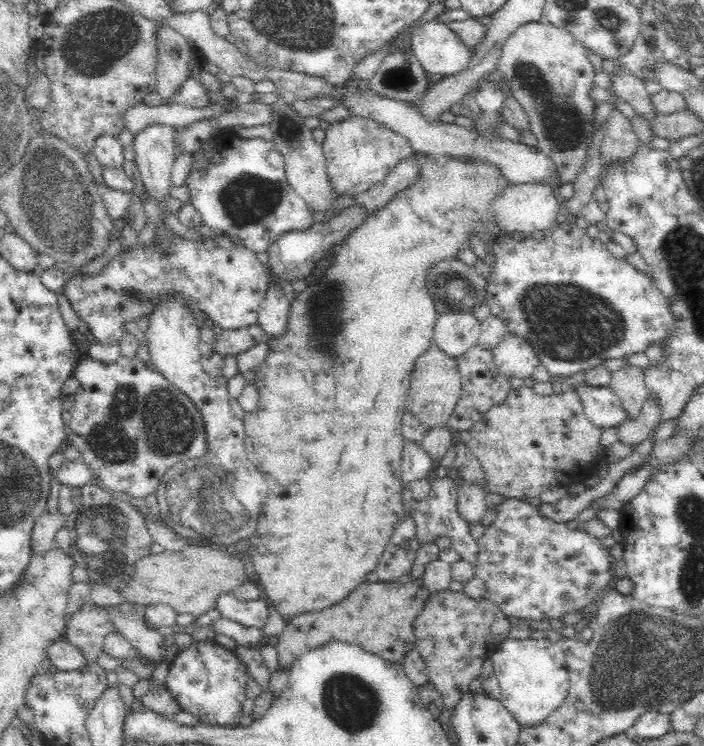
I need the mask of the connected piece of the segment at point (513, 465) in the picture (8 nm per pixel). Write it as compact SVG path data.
M525 385L512 389L504 402L492 406L483 420L458 432L457 437L466 442L480 460L484 474L483 487L487 494L498 494L505 499L539 499L550 486L562 484L568 476L576 478L578 483L597 472L596 462L603 460L605 453L605 448L600 446L601 433L586 417L578 387L572 386L559 394L546 396Z

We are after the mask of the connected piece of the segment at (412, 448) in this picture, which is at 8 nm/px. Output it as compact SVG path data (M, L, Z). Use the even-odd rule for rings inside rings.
M404 439L401 454L401 474L404 485L416 478L431 477L436 463L418 442Z

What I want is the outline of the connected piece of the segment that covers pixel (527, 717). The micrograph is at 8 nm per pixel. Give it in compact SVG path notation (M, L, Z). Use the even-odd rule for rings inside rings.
M504 638L490 654L500 686L500 701L522 729L538 726L560 706L567 691L567 662L564 651L550 639Z

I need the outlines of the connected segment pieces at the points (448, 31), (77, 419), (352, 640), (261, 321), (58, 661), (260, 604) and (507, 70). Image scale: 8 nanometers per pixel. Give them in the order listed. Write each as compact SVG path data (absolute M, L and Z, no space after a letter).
M432 18L412 30L410 46L432 76L452 76L470 67L473 52L458 38L449 21Z
M86 352L80 354L73 366L73 377L80 383L80 390L75 394L74 409L69 412L72 420L67 424L68 444L82 453L86 466L115 495L120 493L134 500L146 499L158 491L172 467L200 461L211 454L206 420L200 407L160 371L122 354L114 362L104 362Z
M424 575L401 584L396 581L366 581L358 585L348 598L322 612L303 613L272 642L275 645L280 672L288 672L301 654L312 652L330 642L344 642L360 647L392 664L404 664L408 654L416 650L415 622L424 612L432 596Z
M270 287L268 296L260 306L258 324L267 336L273 340L288 332L290 320L290 301L279 287Z
M64 632L58 638L48 641L41 648L41 653L57 671L68 672L84 665L82 654L70 644Z
M224 594L216 602L222 616L246 626L263 629L268 618L268 603L263 598L258 600L236 600L231 594Z
M547 21L528 22L513 30L502 43L493 75L510 87L511 96L516 98L520 108L526 112L529 132L537 138L536 149L549 158L559 172L561 183L572 182L585 163L588 147L594 142L598 126L598 100L594 98L594 87L597 86L594 81L596 66L590 61L589 50L560 26Z

